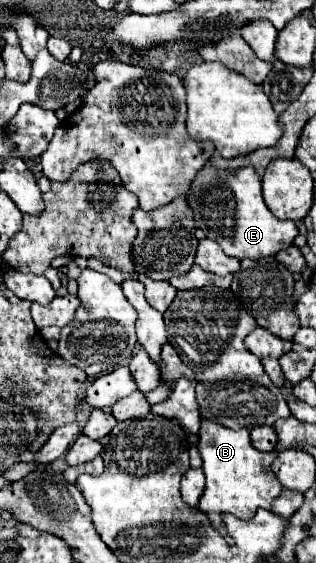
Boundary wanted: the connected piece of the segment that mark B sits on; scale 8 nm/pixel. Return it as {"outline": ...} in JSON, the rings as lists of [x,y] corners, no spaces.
{"outline":[[[204,419],[200,427],[198,449],[204,461],[202,469],[206,473],[206,489],[200,497],[198,507],[210,515],[212,523],[222,533],[224,527],[220,523],[220,513],[232,513],[238,519],[250,519],[254,517],[258,507],[270,509],[272,499],[280,495],[282,485],[276,479],[276,475],[270,471],[270,465],[278,453],[254,449],[248,429],[232,431],[232,429],[224,429],[224,425]]]}

